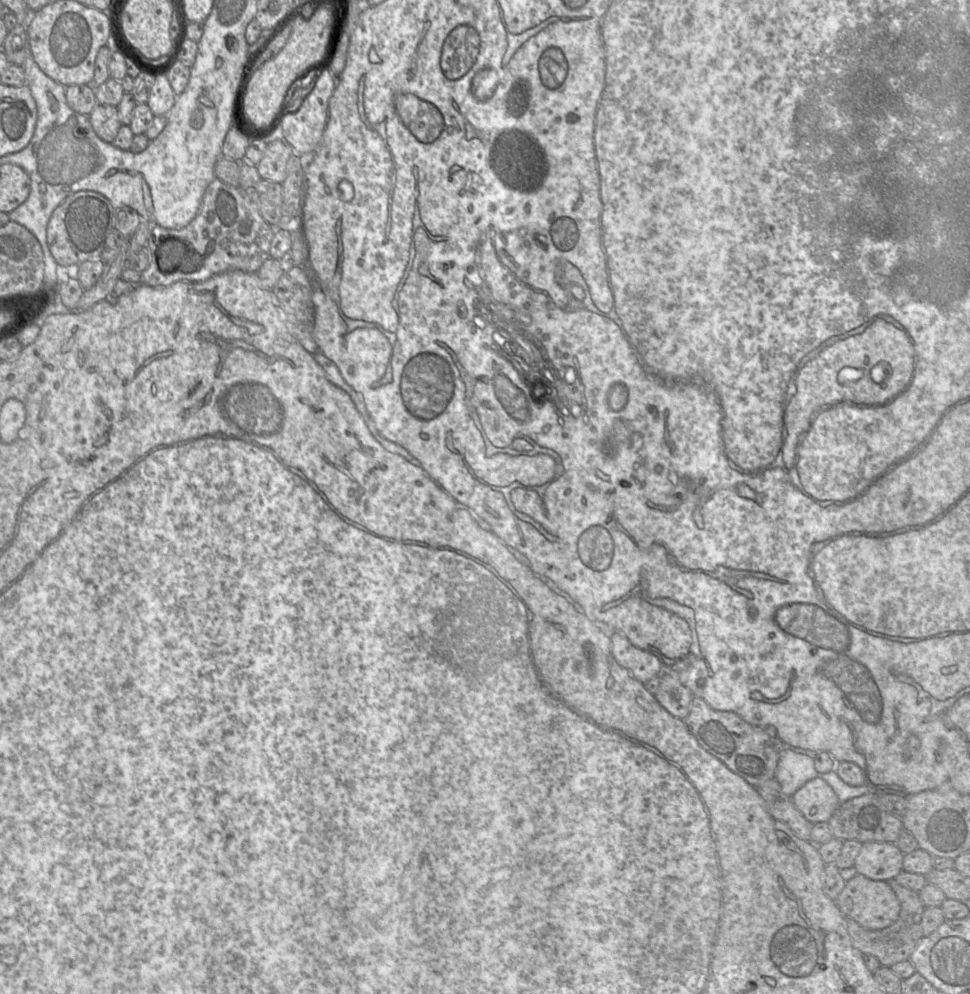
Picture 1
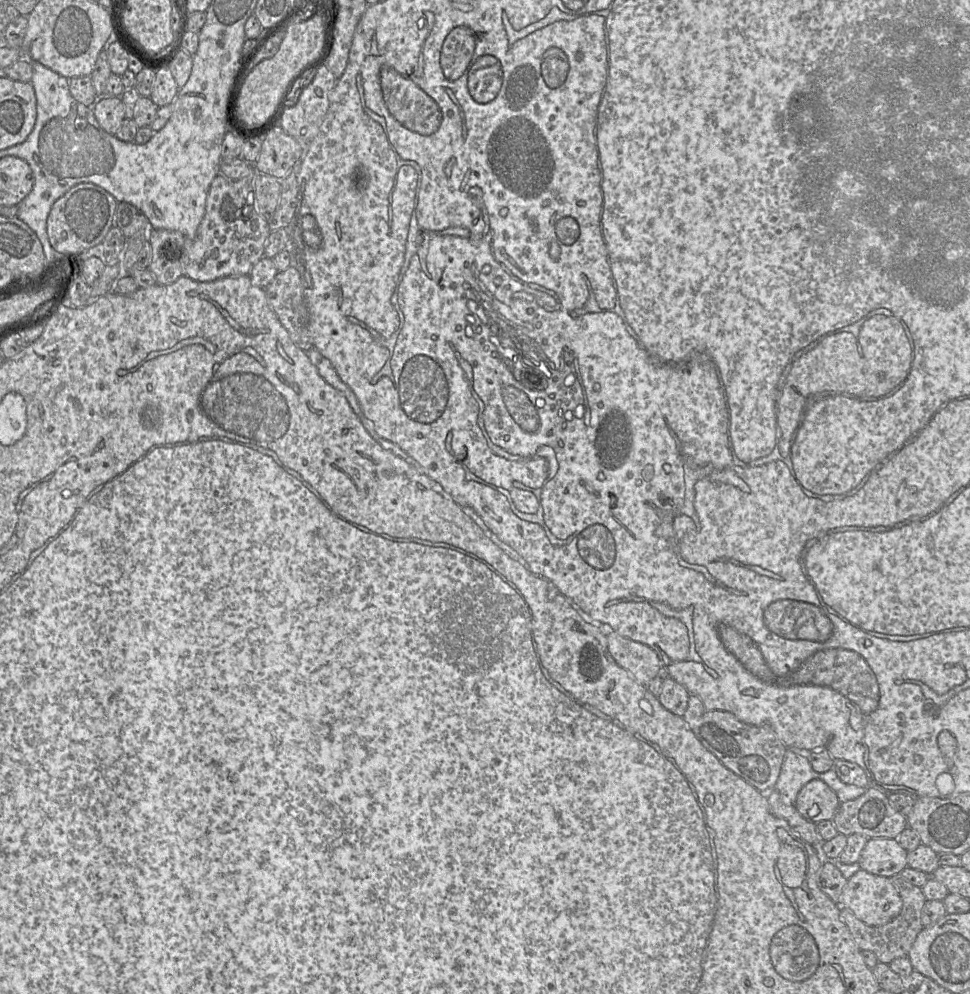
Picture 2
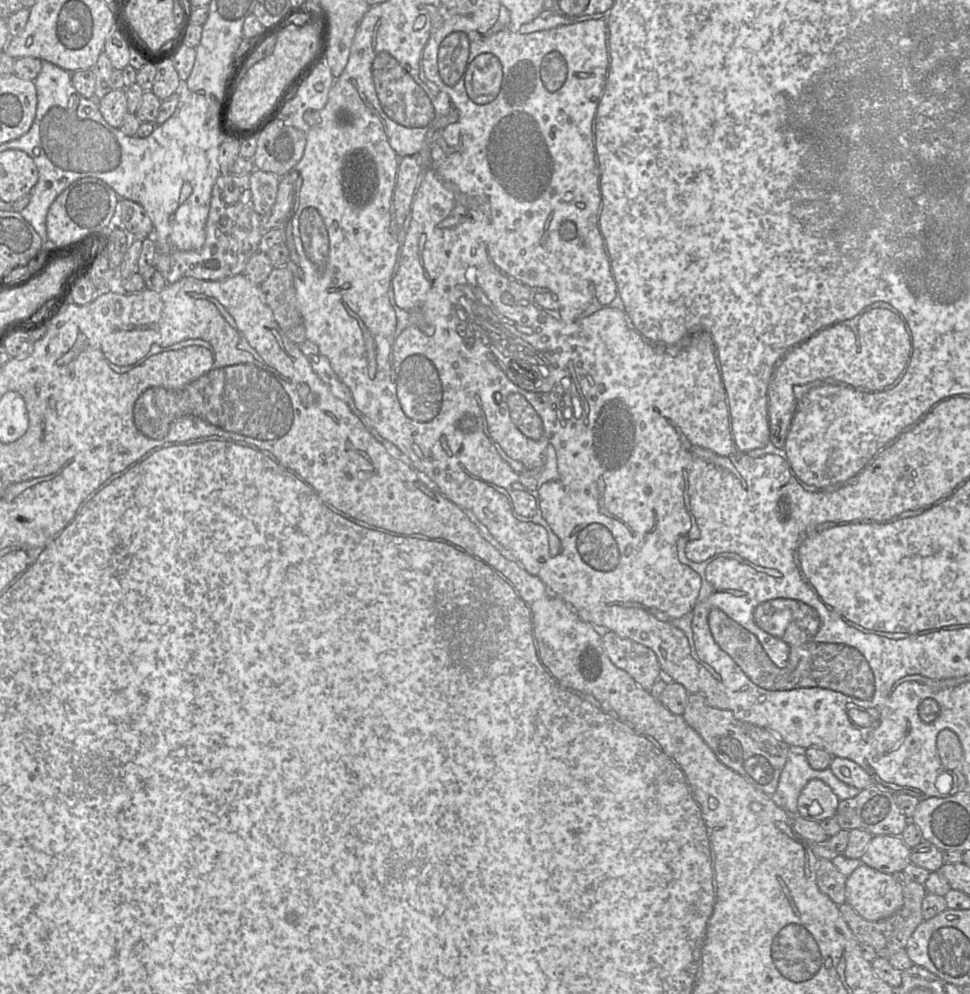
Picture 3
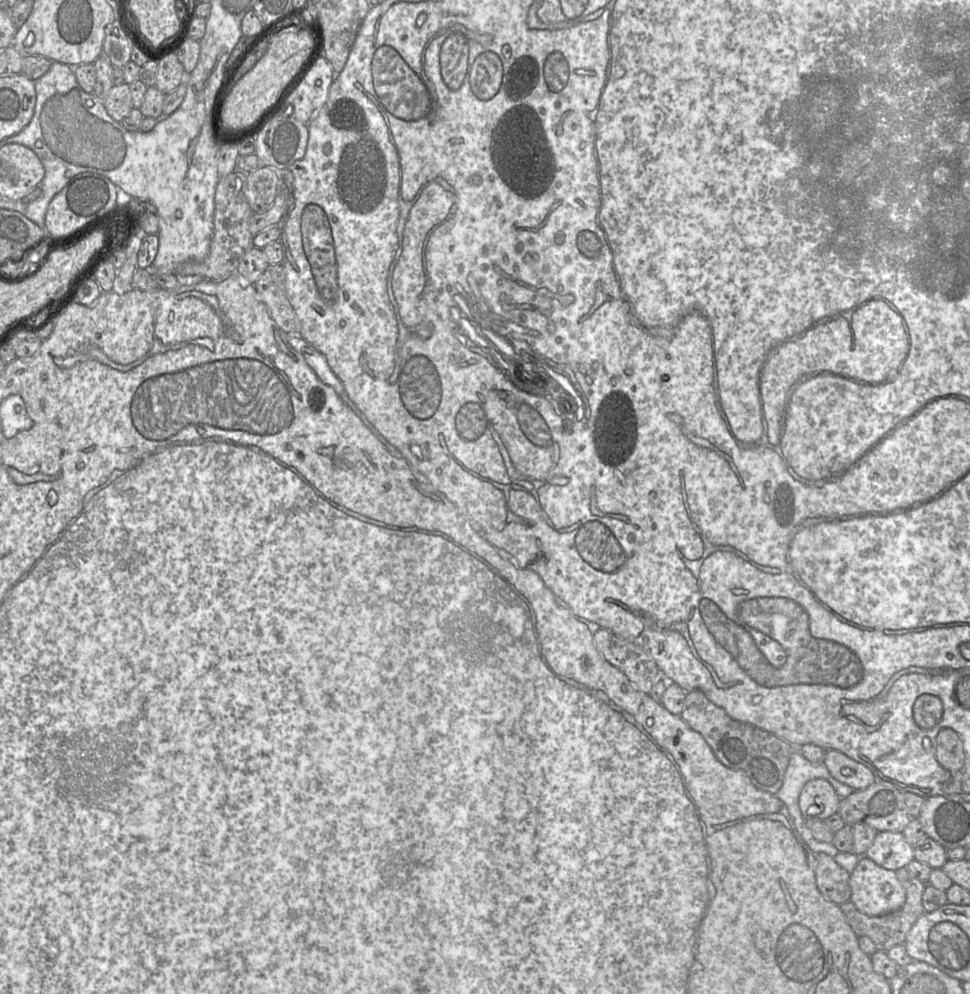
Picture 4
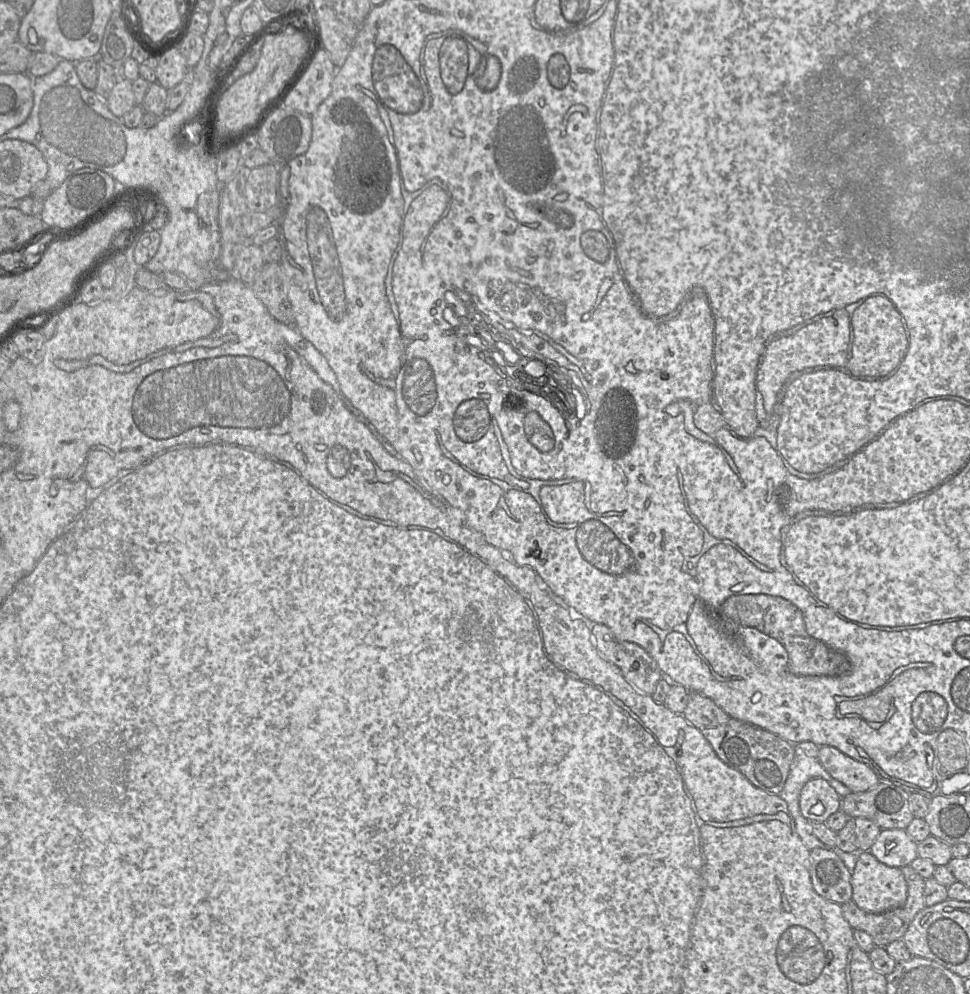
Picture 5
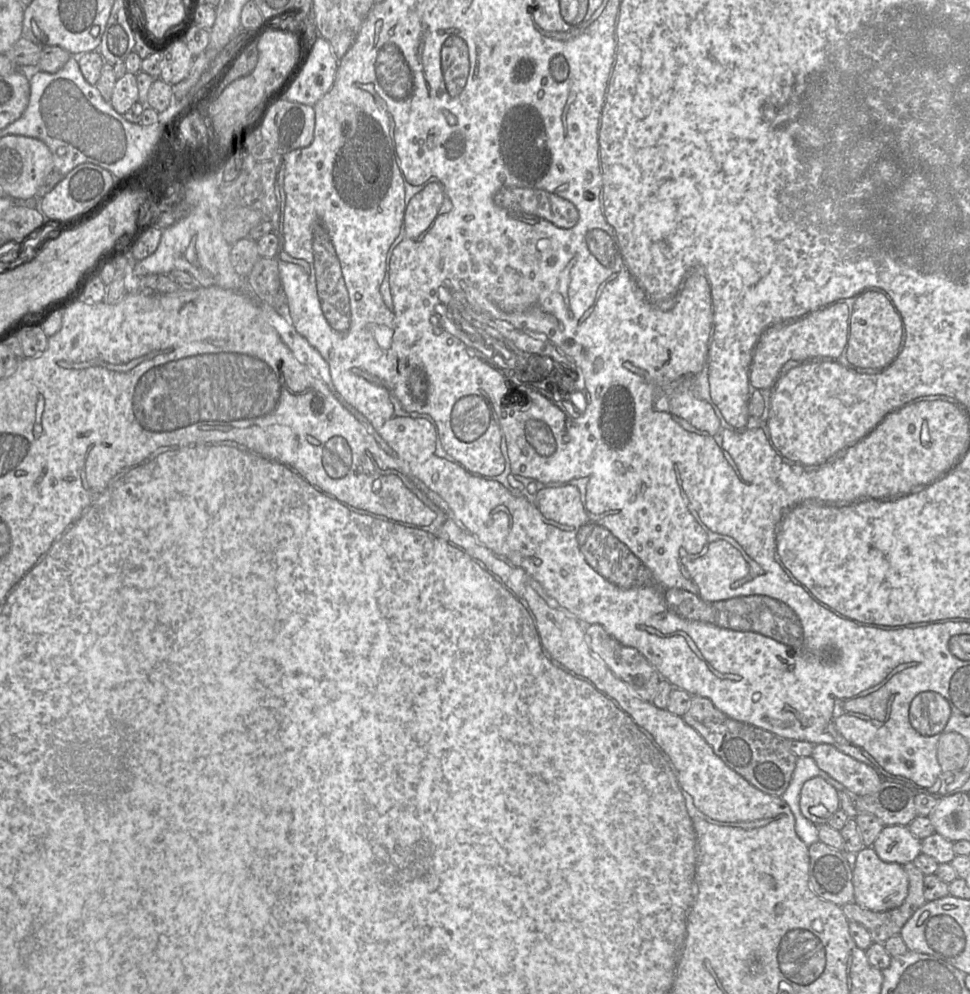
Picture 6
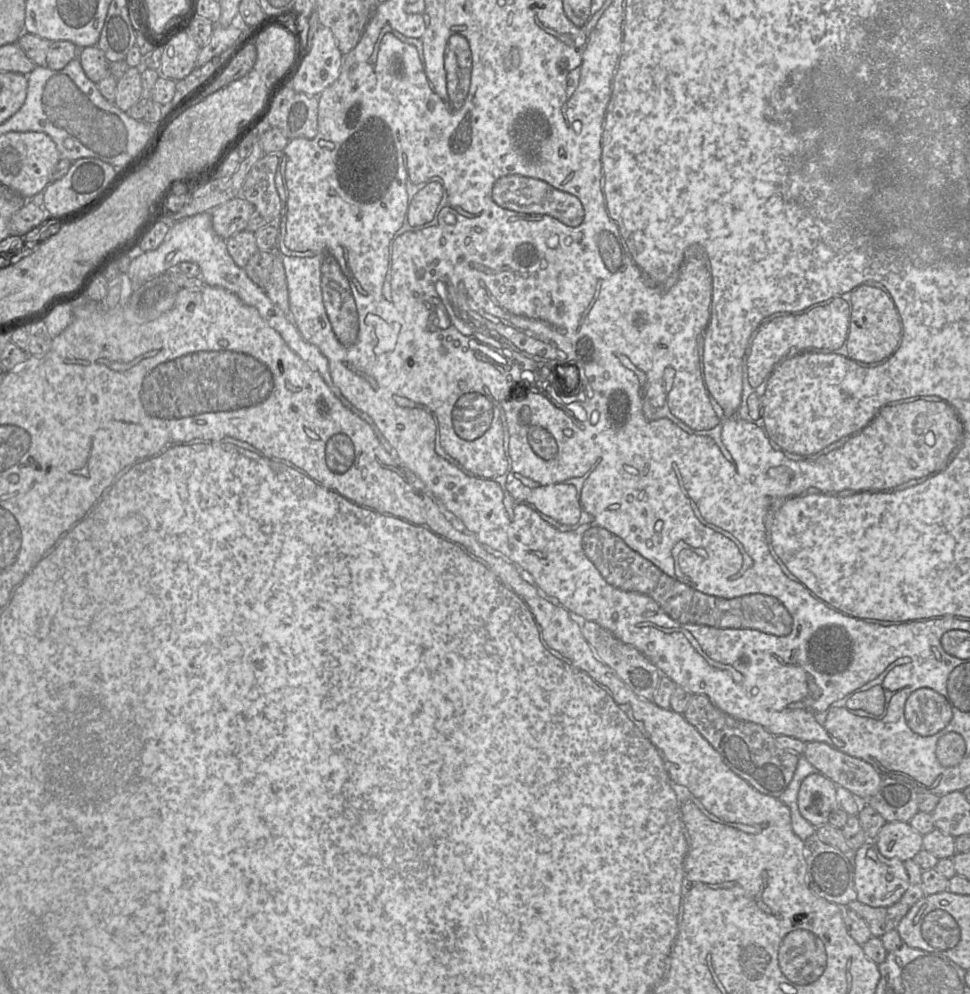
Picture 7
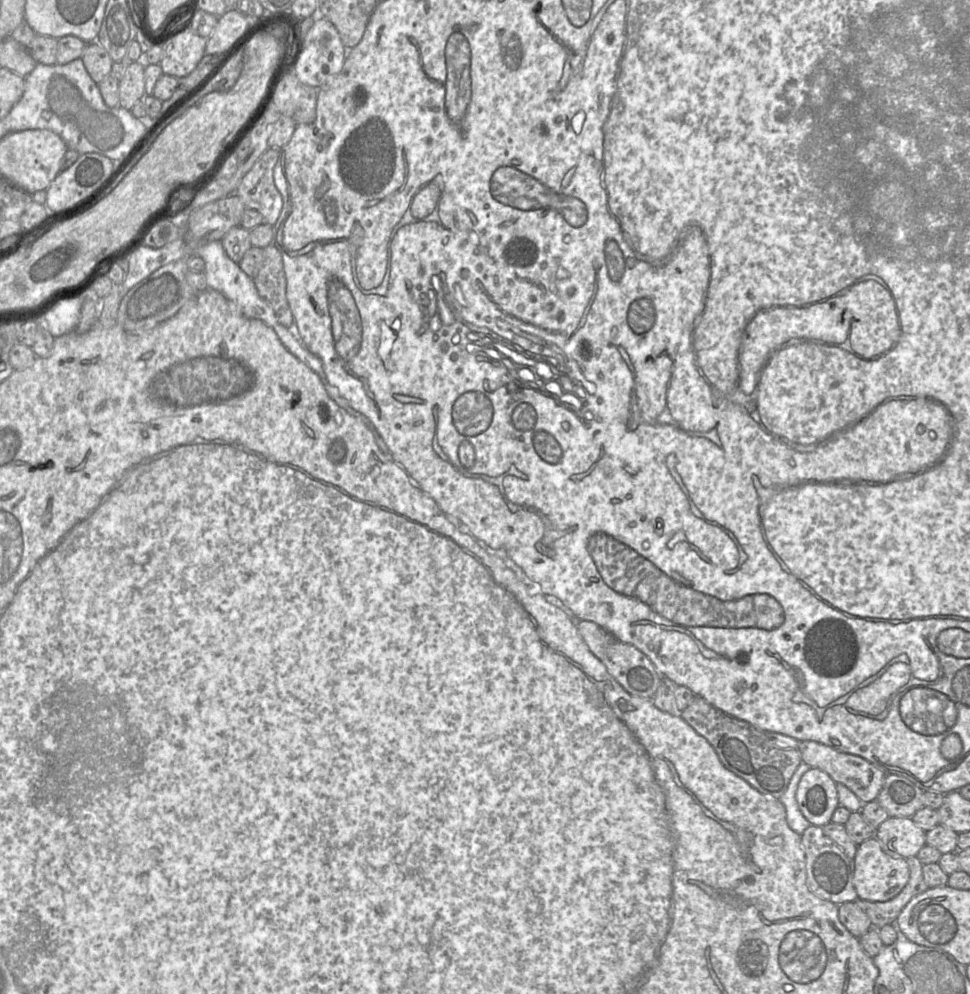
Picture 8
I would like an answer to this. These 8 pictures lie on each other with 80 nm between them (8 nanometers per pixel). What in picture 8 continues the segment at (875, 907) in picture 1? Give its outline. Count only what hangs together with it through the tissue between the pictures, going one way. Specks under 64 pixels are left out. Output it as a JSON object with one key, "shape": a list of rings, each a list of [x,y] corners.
{"shape":[[[875,836],[858,845],[853,859],[853,884],[858,899],[869,902],[886,902],[896,897],[909,881],[909,866],[901,856],[888,854]]]}

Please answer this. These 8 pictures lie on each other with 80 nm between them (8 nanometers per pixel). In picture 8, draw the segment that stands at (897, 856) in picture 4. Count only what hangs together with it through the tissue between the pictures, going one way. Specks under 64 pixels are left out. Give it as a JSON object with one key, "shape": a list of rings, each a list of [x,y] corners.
{"shape":[[[889,817],[875,831],[882,848],[892,856],[917,857],[926,844],[926,833],[912,818]]]}

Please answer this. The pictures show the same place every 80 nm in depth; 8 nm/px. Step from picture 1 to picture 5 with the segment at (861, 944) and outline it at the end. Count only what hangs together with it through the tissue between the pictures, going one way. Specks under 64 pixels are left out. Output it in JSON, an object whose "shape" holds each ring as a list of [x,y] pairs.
{"shape":[[[911,865],[900,868],[908,886],[905,904],[897,909],[873,914],[860,909],[852,900],[841,905],[845,919],[856,930],[867,932],[875,946],[886,947],[902,939],[916,914],[926,907],[925,880]]]}

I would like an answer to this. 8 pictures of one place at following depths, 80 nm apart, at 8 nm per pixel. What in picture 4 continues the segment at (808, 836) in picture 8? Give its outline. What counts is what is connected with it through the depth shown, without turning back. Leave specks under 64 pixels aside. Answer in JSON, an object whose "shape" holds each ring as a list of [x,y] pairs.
{"shape":[[[815,853],[816,884],[828,900],[841,905],[851,898],[850,873],[826,853]]]}

